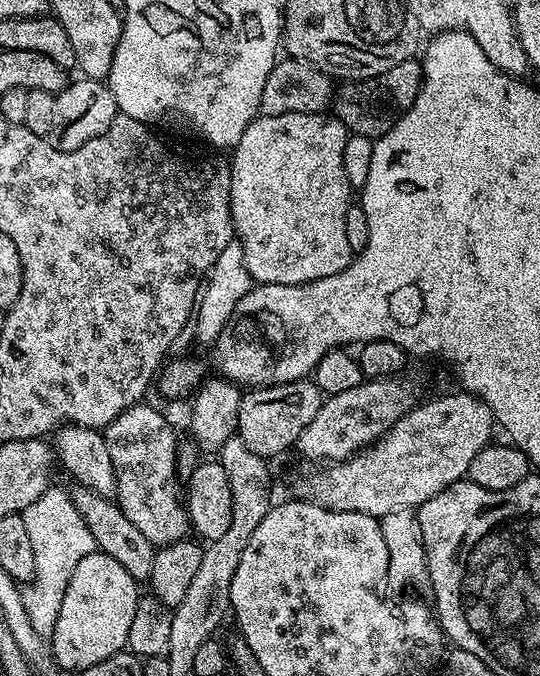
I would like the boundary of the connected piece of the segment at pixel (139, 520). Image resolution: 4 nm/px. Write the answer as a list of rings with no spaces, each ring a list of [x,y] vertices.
[[[141,402],[126,409],[114,422],[103,429],[106,450],[110,450],[110,462],[114,462],[116,471],[115,500],[119,504],[122,514],[134,522],[134,527],[146,534],[150,542],[157,546],[173,544],[179,540],[189,539],[190,525],[188,523],[188,509],[182,499],[182,484],[176,475],[176,449],[178,439],[172,424],[156,408],[151,408],[148,402]]]

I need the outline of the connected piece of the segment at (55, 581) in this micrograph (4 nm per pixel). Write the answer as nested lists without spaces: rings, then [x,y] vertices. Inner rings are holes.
[[[49,486],[42,498],[38,498],[38,502],[31,504],[22,514],[26,530],[30,530],[30,546],[34,546],[36,563],[34,582],[23,589],[24,605],[26,614],[30,614],[30,626],[34,626],[34,630],[45,638],[54,634],[58,610],[62,610],[62,598],[66,594],[66,586],[70,586],[74,566],[78,566],[86,554],[97,551],[94,534],[90,532],[90,526],[86,526],[78,506],[74,506],[71,495],[56,487]]]

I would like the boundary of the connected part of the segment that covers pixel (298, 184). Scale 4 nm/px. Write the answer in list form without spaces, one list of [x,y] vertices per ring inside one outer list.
[[[311,112],[310,114],[286,113],[277,117],[257,115],[251,120],[238,138],[235,148],[231,149],[230,167],[230,210],[232,211],[232,226],[238,237],[245,258],[245,268],[256,284],[305,284],[318,278],[330,278],[330,274],[338,274],[346,270],[346,266],[354,259],[353,250],[346,240],[346,214],[352,199],[352,188],[348,185],[348,168],[344,165],[344,151],[348,148],[350,133],[348,127],[334,114]]]

